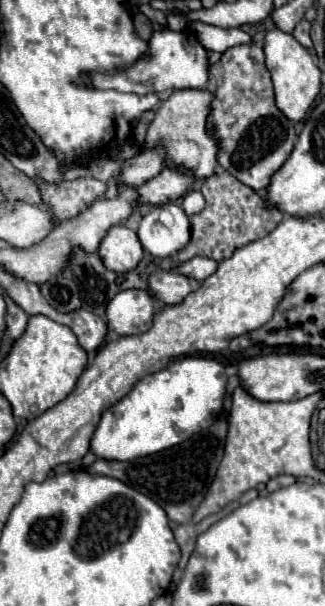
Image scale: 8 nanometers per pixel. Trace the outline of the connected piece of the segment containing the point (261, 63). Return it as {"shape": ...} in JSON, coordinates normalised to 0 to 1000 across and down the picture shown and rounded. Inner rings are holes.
{"shape":[[[791,73],[717,76],[692,83],[680,99],[649,109],[649,122],[668,132],[668,149],[655,152],[662,162],[643,175],[643,221],[655,221],[674,238],[668,267],[754,307],[791,317],[815,314],[828,294],[871,274],[914,231],[902,201],[846,175],[846,152],[834,122],[815,109],[815,89]],[[729,241],[778,244],[785,261],[760,257],[754,271]]]}

